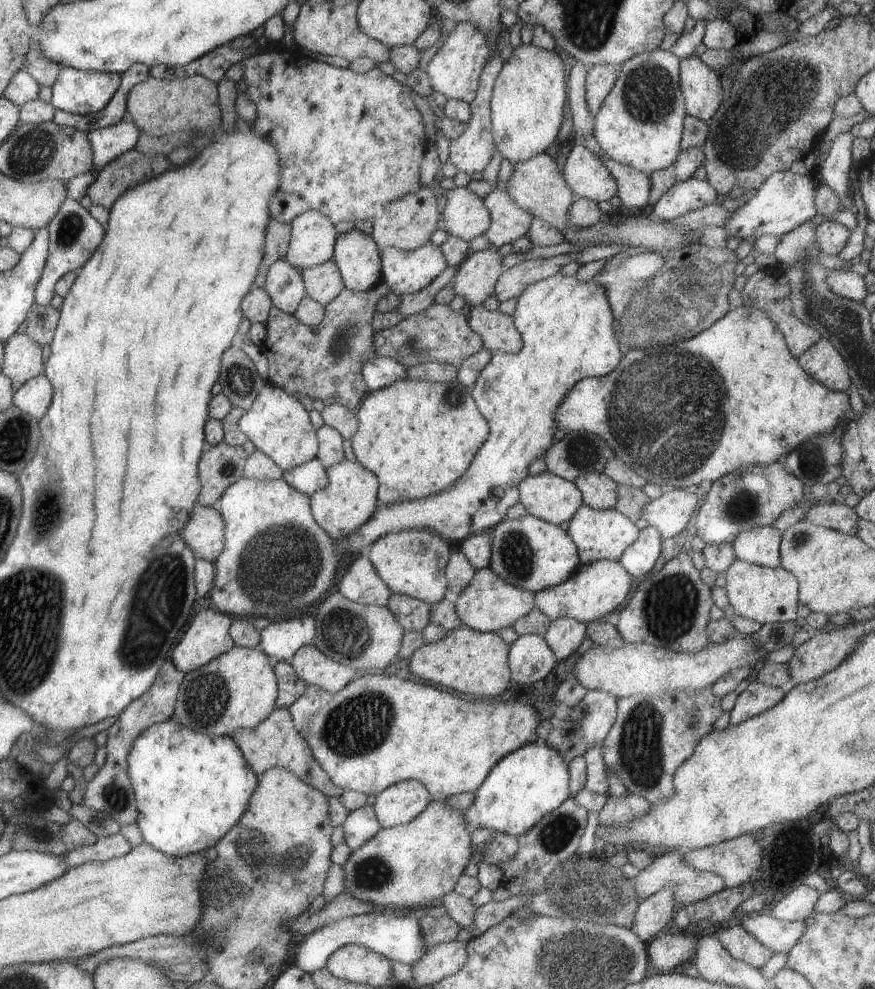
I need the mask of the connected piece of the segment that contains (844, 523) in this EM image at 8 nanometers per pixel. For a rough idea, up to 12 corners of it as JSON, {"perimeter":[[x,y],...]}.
{"perimeter":[[815,504],[803,514],[819,527],[857,534],[857,514],[844,504]]}

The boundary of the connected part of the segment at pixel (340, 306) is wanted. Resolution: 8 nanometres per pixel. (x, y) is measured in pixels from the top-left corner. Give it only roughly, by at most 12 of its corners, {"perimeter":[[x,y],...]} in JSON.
{"perimeter":[[344,287],[317,326],[272,306],[267,380],[356,411],[375,331],[390,293]]}

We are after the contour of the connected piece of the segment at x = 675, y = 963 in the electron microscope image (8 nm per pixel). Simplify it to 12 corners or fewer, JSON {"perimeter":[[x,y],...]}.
{"perimeter":[[659,932],[646,946],[652,971],[693,960],[697,936]]}

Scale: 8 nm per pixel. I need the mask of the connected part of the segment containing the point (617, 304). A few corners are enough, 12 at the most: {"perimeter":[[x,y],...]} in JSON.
{"perimeter":[[692,244],[658,254],[648,279],[605,290],[622,356],[692,338],[730,310],[734,251]]}

